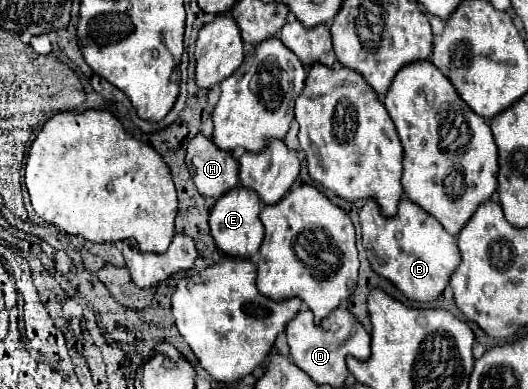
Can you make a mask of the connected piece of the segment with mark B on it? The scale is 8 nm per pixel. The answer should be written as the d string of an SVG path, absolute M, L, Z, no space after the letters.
M368 199L360 209L360 225L362 245L378 275L390 279L408 299L414 301L434 301L442 295L452 271L460 263L460 251L456 237L448 235L432 215L422 207L416 207L410 199L402 199L398 213L394 217L386 217L382 215L380 205L374 199Z

